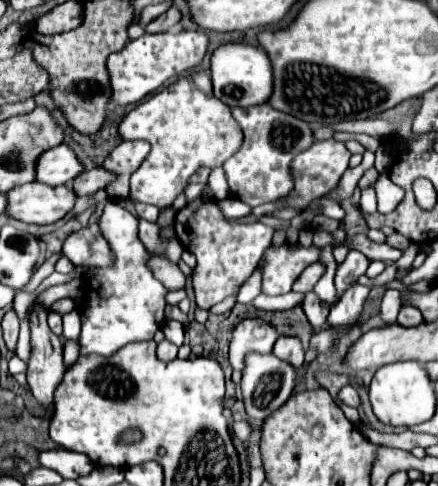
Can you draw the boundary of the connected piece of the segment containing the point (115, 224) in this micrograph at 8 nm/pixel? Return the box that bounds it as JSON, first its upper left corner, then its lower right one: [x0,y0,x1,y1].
[80,202,166,356]

